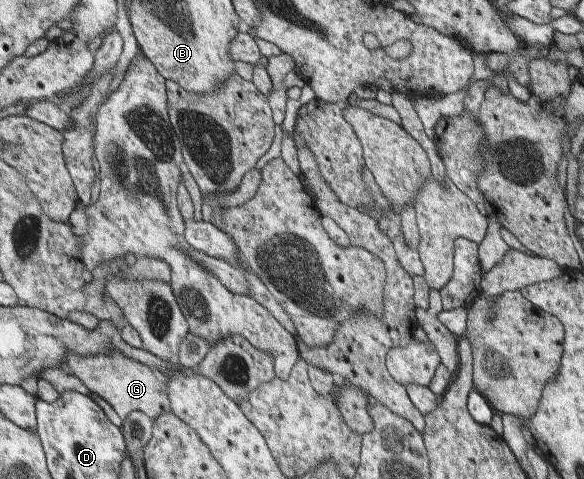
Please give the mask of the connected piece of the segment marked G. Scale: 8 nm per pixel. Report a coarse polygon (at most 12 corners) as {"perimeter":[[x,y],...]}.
{"perimeter":[[120,350],[70,352],[123,420],[174,410],[169,378]]}

